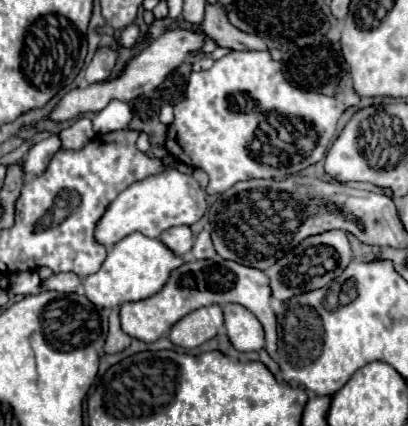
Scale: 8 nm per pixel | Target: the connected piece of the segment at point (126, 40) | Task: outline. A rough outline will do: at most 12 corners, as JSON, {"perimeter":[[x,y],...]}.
{"perimeter":[[128,26],[122,30],[120,46],[136,46],[140,28]]}

